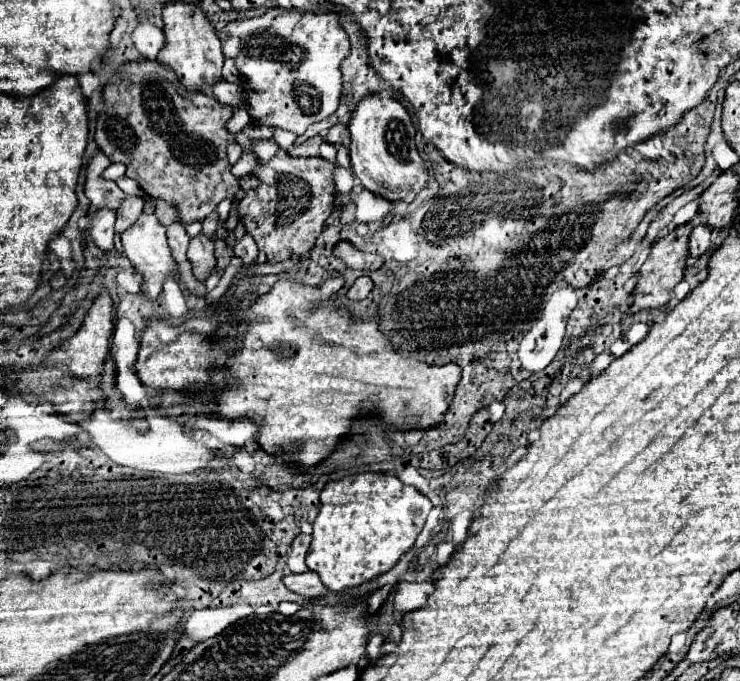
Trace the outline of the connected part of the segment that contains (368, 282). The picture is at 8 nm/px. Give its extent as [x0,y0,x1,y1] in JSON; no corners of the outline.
[348,277,372,299]

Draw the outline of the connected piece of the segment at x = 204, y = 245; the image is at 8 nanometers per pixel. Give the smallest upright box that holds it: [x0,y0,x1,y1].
[188,233,216,281]

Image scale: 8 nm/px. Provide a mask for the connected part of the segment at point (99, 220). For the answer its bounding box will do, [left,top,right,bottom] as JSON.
[90,209,116,251]

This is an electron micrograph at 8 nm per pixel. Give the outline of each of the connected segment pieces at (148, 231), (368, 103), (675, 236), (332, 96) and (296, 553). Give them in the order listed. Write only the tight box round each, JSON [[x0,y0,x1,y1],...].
[[122,213,176,299],[348,93,428,201],[632,225,692,313],[220,7,350,135],[288,535,310,573]]

